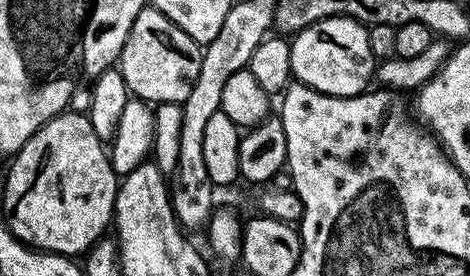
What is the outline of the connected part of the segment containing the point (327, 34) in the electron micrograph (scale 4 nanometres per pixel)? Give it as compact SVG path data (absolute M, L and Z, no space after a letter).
M332 16L315 21L295 33L290 40L293 77L307 88L331 96L358 96L369 87L378 61L370 50L368 28L349 16Z

